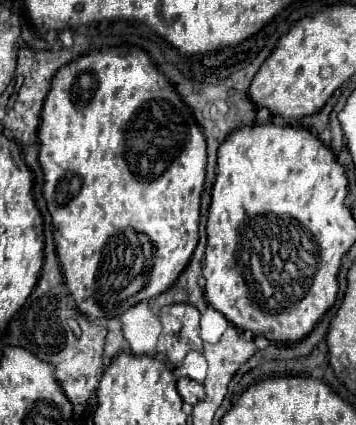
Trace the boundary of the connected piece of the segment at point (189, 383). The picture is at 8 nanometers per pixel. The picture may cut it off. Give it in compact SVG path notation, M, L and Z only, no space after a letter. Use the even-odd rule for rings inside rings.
M187 376L177 378L177 390L179 390L181 398L183 398L187 404L191 404L191 406L195 406L197 402L201 402L203 396L205 396L203 386L201 386L199 382L195 382L195 380L189 380Z

